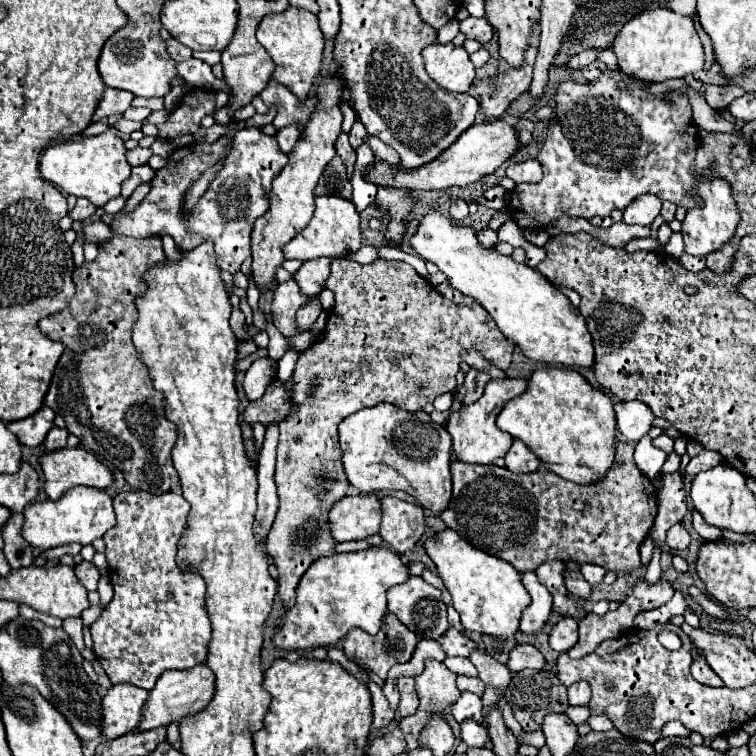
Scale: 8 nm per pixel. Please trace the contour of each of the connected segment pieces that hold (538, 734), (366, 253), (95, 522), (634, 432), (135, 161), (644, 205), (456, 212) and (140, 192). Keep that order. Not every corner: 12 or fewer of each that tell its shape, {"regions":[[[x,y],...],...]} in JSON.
{"regions":[[[541,729],[524,732],[518,737],[521,744],[538,749],[545,746]],[[362,245],[348,257],[360,263],[378,259],[378,249]],[[72,487],[30,503],[22,537],[42,551],[90,545],[116,523],[112,497]],[[642,401],[614,403],[616,427],[628,441],[640,441],[652,411]],[[136,147],[126,151],[132,167],[148,163],[150,149]],[[636,197],[622,215],[628,225],[650,225],[662,201]],[[454,199],[450,217],[462,221],[468,215],[464,199]],[[151,183],[140,185],[126,201],[126,209],[134,209],[140,199],[150,193]]]}

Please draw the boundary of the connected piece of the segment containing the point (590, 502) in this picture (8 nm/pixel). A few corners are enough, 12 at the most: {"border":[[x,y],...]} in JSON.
{"border":[[630,443],[594,485],[450,465],[440,517],[518,573],[642,565],[656,489]]}

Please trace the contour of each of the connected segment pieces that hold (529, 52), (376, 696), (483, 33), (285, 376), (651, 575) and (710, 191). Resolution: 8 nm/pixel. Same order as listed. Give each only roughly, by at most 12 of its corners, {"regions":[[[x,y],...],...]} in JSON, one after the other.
{"regions":[[[538,31],[526,47],[522,67],[480,79],[470,93],[484,123],[502,117],[518,95],[528,91]],[[368,683],[374,703],[374,729],[396,719],[388,699],[376,683]],[[468,17],[460,31],[482,45],[490,43],[494,31],[486,19]],[[290,349],[278,361],[278,379],[286,383],[298,361],[298,351]],[[654,541],[652,561],[646,569],[648,583],[656,583],[662,577],[660,571],[660,543]],[[730,183],[696,185],[704,205],[682,223],[686,253],[706,257],[734,237]]]}

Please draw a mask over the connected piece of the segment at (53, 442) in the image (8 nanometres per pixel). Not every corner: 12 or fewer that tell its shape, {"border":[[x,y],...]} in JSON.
{"border":[[52,427],[44,449],[56,451],[66,447],[68,429]]}

